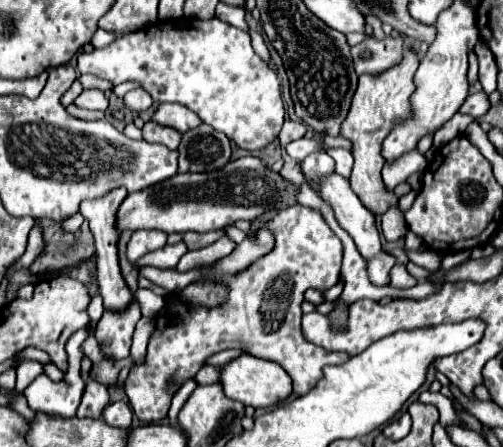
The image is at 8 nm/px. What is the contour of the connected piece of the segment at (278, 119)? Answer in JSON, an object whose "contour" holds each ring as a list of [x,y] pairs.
{"contour":[[[216,16],[208,20],[182,18],[156,22],[114,40],[110,46],[78,54],[78,72],[106,78],[112,84],[126,80],[138,82],[154,102],[176,102],[192,108],[204,124],[212,126],[216,132],[224,132],[242,150],[262,150],[280,132],[278,138],[286,163],[280,174],[286,176],[286,180],[302,184],[304,174],[297,171],[297,161],[286,154],[284,144],[302,138],[306,124],[298,120],[284,122],[280,82],[274,70],[254,52],[250,42],[248,32]]]}

